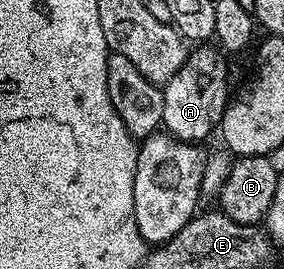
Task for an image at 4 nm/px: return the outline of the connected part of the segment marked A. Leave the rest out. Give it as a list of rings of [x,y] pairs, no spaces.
[[[210,47],[193,48],[184,60],[184,66],[162,86],[162,125],[178,141],[202,143],[211,133],[213,136],[230,100],[228,69],[223,61],[225,58],[215,48],[206,48]]]

